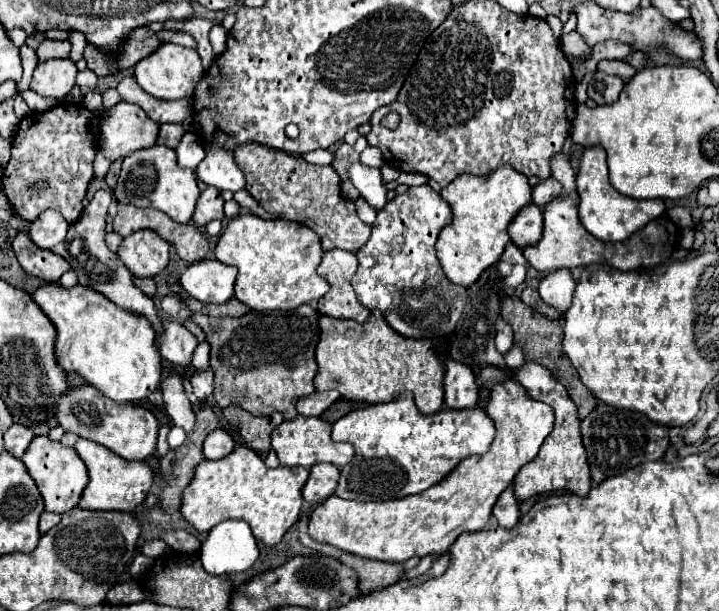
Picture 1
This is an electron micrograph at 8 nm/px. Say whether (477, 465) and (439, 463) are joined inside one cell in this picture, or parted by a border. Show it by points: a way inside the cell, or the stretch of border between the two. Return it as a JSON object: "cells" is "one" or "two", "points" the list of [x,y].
{"cells":"two","points":[[415,495],[421,494],[425,489],[443,481],[447,475],[453,472],[457,465],[461,464],[463,459],[487,453],[493,443],[496,431]]}

